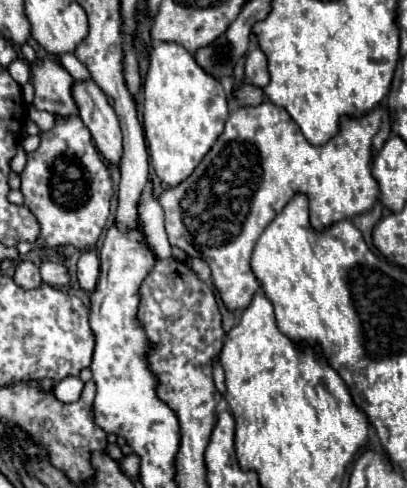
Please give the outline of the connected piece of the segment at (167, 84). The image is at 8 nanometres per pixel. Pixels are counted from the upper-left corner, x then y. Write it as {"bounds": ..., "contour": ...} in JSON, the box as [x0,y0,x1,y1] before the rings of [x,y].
{"bounds":[144,42,228,186],"contour":[[[158,42],[148,56],[148,72],[144,78],[144,134],[148,138],[148,150],[152,166],[162,182],[168,186],[176,186],[186,180],[206,152],[212,148],[216,138],[224,130],[224,122],[228,118],[228,104],[222,84],[206,74],[196,62],[190,52],[174,42]]]}

